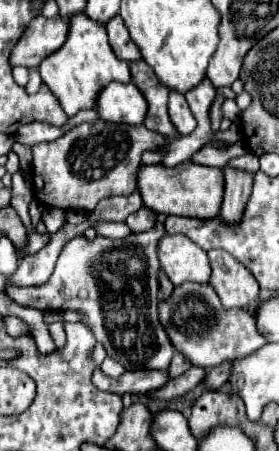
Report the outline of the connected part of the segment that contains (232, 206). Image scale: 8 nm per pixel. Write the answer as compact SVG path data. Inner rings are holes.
M226 165L224 169L224 203L220 217L224 223L238 223L244 211L244 205L250 197L252 191L252 179L254 173L244 171L244 169L234 169Z

